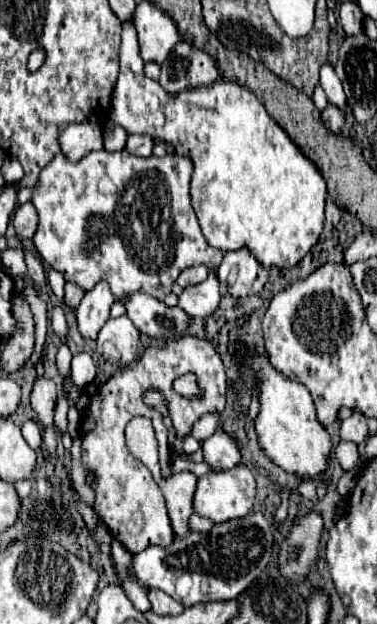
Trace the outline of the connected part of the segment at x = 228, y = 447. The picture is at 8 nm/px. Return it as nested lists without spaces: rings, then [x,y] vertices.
[[[216,431],[202,443],[204,463],[210,465],[212,471],[228,471],[240,463],[240,447],[238,443],[224,431]]]

